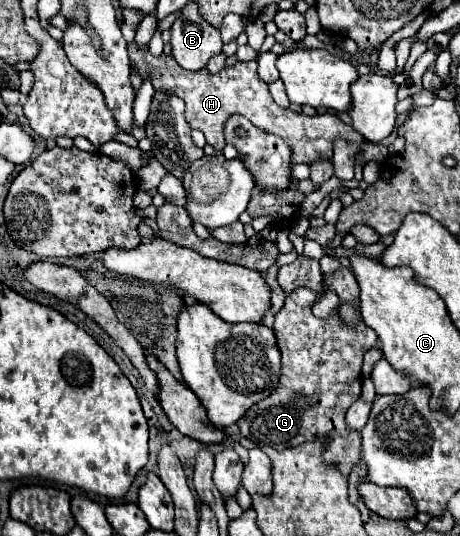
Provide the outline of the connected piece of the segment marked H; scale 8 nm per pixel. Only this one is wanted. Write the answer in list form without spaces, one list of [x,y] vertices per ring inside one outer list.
[[[128,43],[128,53],[134,55],[134,61],[130,63],[142,79],[150,79],[152,75],[152,85],[154,91],[166,93],[166,95],[176,95],[184,99],[186,111],[184,117],[190,123],[192,129],[200,129],[206,135],[206,143],[212,145],[216,151],[222,151],[226,141],[224,141],[224,125],[232,115],[244,115],[248,117],[258,129],[284,137],[286,145],[292,149],[292,165],[296,163],[310,163],[320,157],[332,157],[332,143],[334,139],[342,137],[346,141],[354,143],[364,143],[366,139],[354,131],[350,125],[342,123],[336,115],[324,113],[324,115],[306,115],[302,111],[292,111],[284,109],[274,103],[268,85],[258,77],[256,73],[256,63],[248,61],[242,63],[238,61],[232,67],[224,67],[220,73],[210,73],[208,69],[200,69],[196,73],[182,69],[172,55],[160,55],[154,57],[148,51],[148,45],[138,45],[138,43]]]

